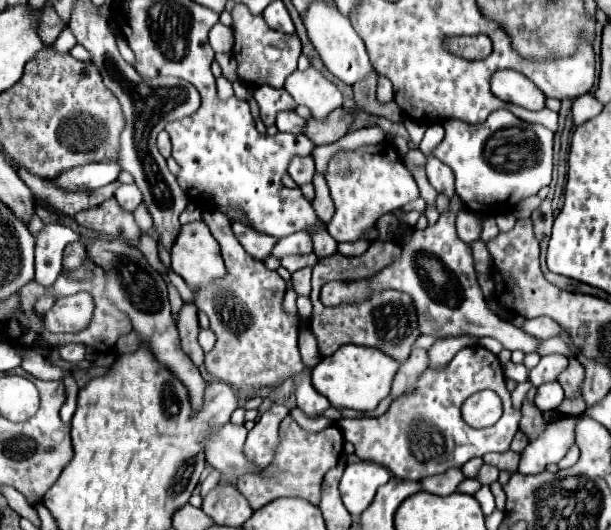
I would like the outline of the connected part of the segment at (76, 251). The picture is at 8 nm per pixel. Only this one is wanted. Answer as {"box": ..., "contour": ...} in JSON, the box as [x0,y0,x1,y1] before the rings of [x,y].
{"box":[64,242,86,270],"contour":[[[72,242],[72,244],[66,246],[66,250],[64,250],[64,270],[78,268],[84,260],[86,260],[86,254],[84,254],[84,246],[80,242]]]}

